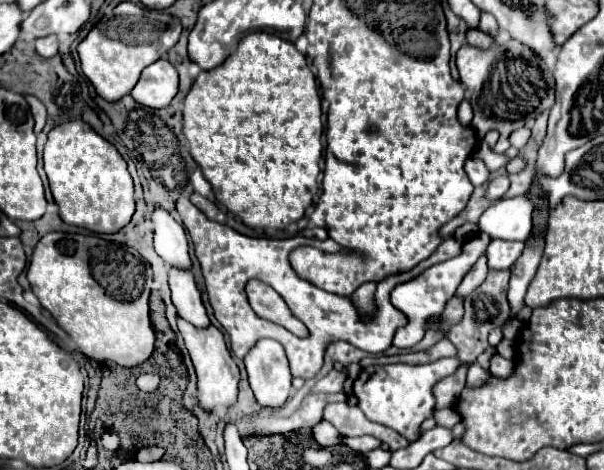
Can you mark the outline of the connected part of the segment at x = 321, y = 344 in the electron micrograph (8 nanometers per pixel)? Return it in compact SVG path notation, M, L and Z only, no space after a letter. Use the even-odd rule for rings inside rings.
M181 195L177 199L177 211L181 215L181 221L183 221L183 227L185 231L189 231L191 235L191 241L195 245L195 257L201 265L201 271L203 271L203 277L205 277L205 283L207 283L207 295L211 295L211 307L215 311L215 317L217 321L225 327L225 331L229 333L231 337L231 349L233 353L243 359L247 355L247 351L259 341L259 339L275 339L279 341L285 351L287 351L287 357L289 357L289 365L291 365L291 373L293 377L303 377L303 379L313 379L319 369L321 369L321 363L323 363L323 353L325 353L325 347L327 343L335 341L335 339L343 339L367 353L383 353L391 341L393 341L393 335L399 327L403 327L407 323L407 317L397 311L391 301L389 301L389 293L393 287L397 287L399 283L403 281L409 281L411 277L417 277L419 273L423 273L427 267L435 265L435 263L441 263L441 261L447 261L451 257L457 257L461 253L461 241L449 237L445 239L437 251L421 261L417 267L413 267L411 271L407 273L399 273L399 275L393 275L391 279L385 279L383 283L377 285L377 293L375 293L375 303L377 303L377 315L371 323L363 323L359 319L359 313L357 309L353 307L351 299L349 297L341 297L341 295L333 295L333 293L327 293L323 289L317 289L315 285L311 285L309 281L303 281L295 275L291 263L289 263L289 253L295 249L295 247L301 247L301 245L311 245L311 247L317 247L321 251L329 251L329 253L337 253L341 251L341 247L333 241L333 239L325 239L325 241L319 241L319 239L305 239L301 235L297 237L289 237L289 239L267 239L267 237L247 237L247 235L241 235L237 231L233 231L231 227L227 225L221 225L221 223L215 223L215 221L209 221L191 201L187 195ZM249 279L259 279L267 285L271 285L283 299L285 303L289 305L291 313L301 319L305 323L305 327L309 329L309 335L305 339L299 339L295 337L293 333L285 331L285 327L277 325L277 323L271 323L267 319L261 319L255 315L255 311L249 307L247 303L247 295L245 295L245 285L249 283Z

